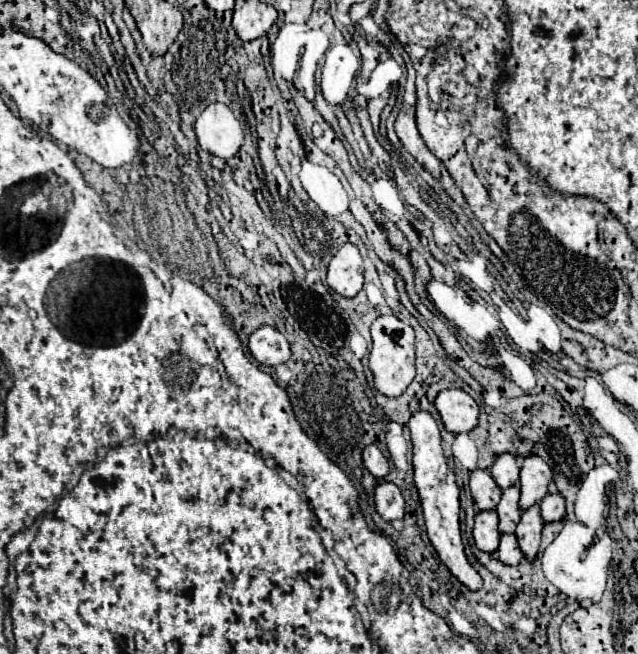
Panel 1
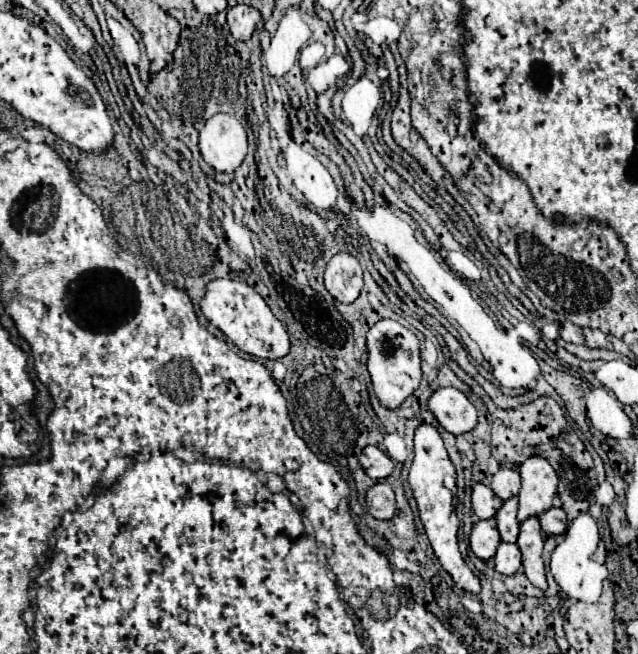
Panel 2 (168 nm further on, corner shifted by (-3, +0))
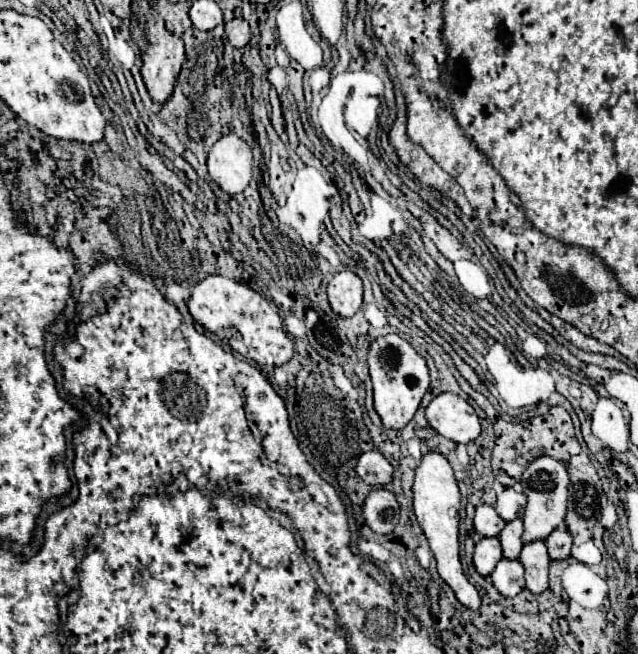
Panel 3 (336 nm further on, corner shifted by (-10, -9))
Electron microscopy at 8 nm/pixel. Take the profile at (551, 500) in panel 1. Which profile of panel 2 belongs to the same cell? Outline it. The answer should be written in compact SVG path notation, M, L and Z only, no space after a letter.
M550 508L548 512L544 512L544 516L540 516L540 526L546 536L564 534L568 528L566 512L562 508Z

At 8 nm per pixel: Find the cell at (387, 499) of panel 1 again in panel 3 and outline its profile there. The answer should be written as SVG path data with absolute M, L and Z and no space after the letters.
M377 487L371 489L371 493L367 495L363 505L363 515L367 525L375 533L385 535L391 533L399 521L399 503L391 491Z

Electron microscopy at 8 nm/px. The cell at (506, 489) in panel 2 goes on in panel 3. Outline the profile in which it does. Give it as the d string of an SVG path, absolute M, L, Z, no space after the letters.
M505 487L503 493L497 495L497 503L495 503L495 511L499 513L501 519L511 521L517 517L523 517L523 509L525 509L525 493L517 491L515 487Z

